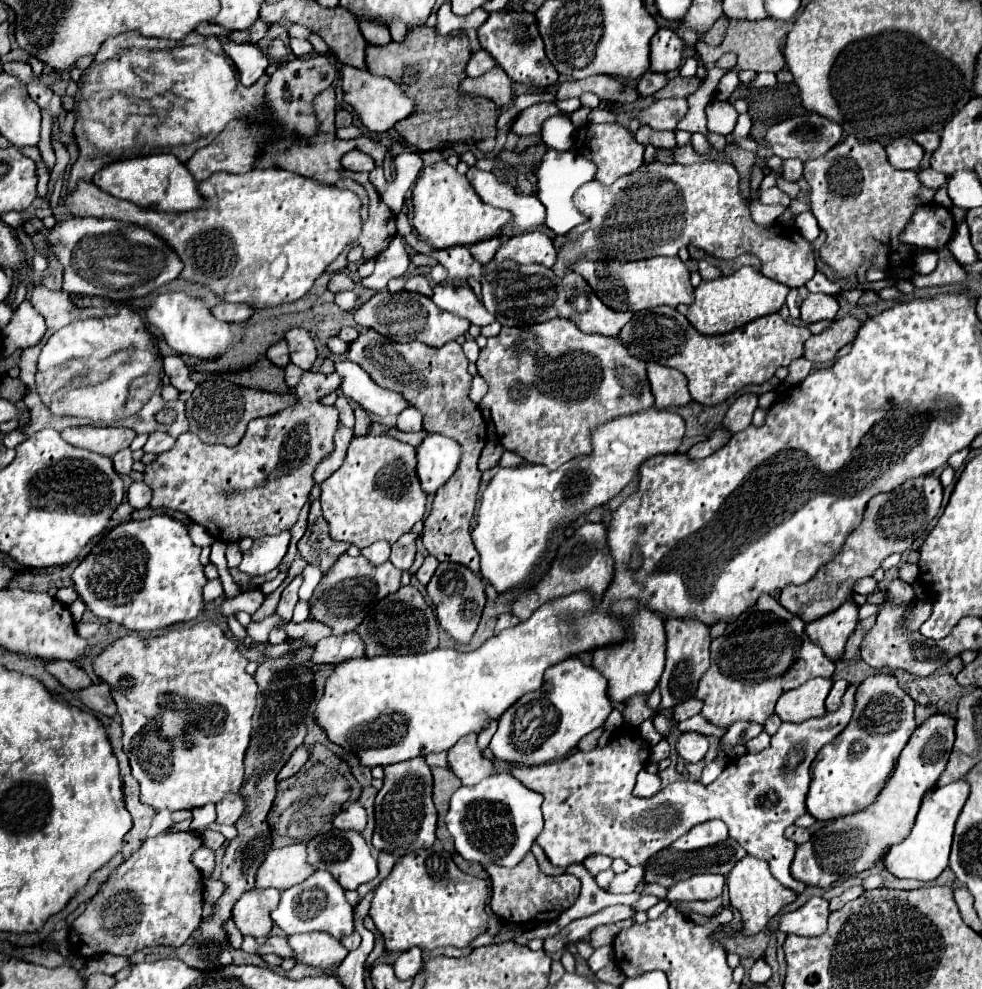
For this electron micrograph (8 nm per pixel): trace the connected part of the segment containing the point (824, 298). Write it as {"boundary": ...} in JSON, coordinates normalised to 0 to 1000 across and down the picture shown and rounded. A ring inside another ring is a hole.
{"boundary":[[[823,297],[823,301],[815,309],[815,322],[821,328],[833,324],[849,324],[851,315],[853,315],[853,303],[851,299],[843,297]]]}

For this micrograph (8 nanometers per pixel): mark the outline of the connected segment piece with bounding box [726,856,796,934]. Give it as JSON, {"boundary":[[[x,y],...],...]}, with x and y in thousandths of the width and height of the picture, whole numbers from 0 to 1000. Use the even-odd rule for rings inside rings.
{"boundary":[[[758,866],[739,886],[739,894],[743,900],[743,914],[758,928],[758,944],[772,944],[788,924],[792,924],[800,914],[811,910],[809,900],[798,898],[790,888],[786,888],[782,872],[768,866]]]}

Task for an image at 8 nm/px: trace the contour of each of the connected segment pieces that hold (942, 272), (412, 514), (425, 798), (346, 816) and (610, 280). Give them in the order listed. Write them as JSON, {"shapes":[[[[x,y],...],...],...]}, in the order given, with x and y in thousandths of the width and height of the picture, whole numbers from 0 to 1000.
{"shapes":[[[[961,249],[954,254],[955,267],[949,277],[939,279],[931,277],[929,287],[931,289],[961,289],[961,287],[982,287],[984,283],[984,273],[969,261],[965,249]]],[[[399,441],[358,443],[350,469],[328,487],[326,508],[338,544],[373,554],[385,546],[401,550],[434,518],[434,497],[424,479],[424,453]]],[[[430,764],[391,777],[391,795],[383,805],[383,839],[379,845],[379,855],[383,859],[399,861],[401,866],[411,866],[415,857],[428,859],[438,857],[444,849],[444,829],[446,821],[440,811],[440,783],[438,775]]],[[[367,811],[356,813],[340,827],[340,837],[344,839],[365,839],[369,841],[373,837],[373,821]]],[[[660,261],[648,265],[619,265],[619,267],[605,267],[605,265],[589,265],[585,275],[591,277],[605,297],[623,313],[627,315],[650,315],[662,313],[668,309],[682,309],[688,311],[690,307],[705,307],[707,305],[707,291],[701,285],[701,271],[699,267],[686,261]]]]}

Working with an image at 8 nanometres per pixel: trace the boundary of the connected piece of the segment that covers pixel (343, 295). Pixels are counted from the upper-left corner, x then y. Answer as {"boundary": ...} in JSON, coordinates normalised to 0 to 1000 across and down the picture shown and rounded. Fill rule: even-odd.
{"boundary":[[[346,295],[346,297],[342,297],[342,301],[340,301],[340,305],[348,311],[348,313],[352,313],[352,315],[356,315],[358,311],[363,311],[363,305],[365,305],[365,297],[363,295]]]}

